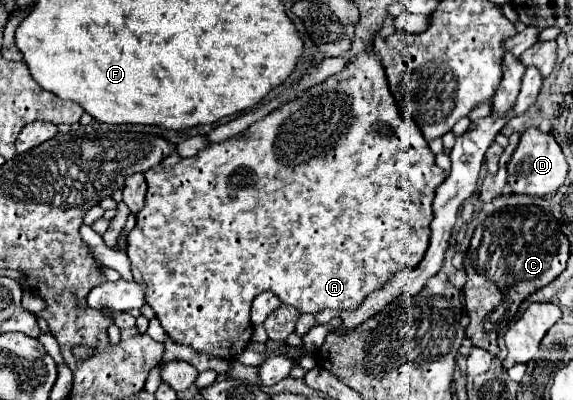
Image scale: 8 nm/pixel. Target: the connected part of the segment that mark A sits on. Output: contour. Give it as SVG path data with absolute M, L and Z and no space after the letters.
M367 49L357 59L349 61L349 65L341 73L331 75L323 83L307 89L303 97L285 103L281 109L253 123L241 135L209 145L203 151L199 151L195 157L181 159L173 167L165 167L165 165L151 167L145 173L145 179L149 185L147 199L143 209L137 213L137 225L127 239L129 243L127 255L131 259L133 279L147 287L145 301L153 307L161 327L171 337L171 341L193 347L199 353L211 353L221 359L229 359L229 357L233 359L251 341L249 311L251 311L251 301L259 293L273 291L281 299L281 303L293 305L299 313L315 315L323 309L355 309L371 291L381 287L385 279L389 279L391 275L395 275L405 267L415 267L423 259L429 247L429 235L431 235L429 223L433 219L433 211L431 211L433 191L437 185L441 185L441 181L445 181L445 171L437 167L435 155L431 153L417 123L401 117L401 111L389 91L381 61L377 59L373 49Z

